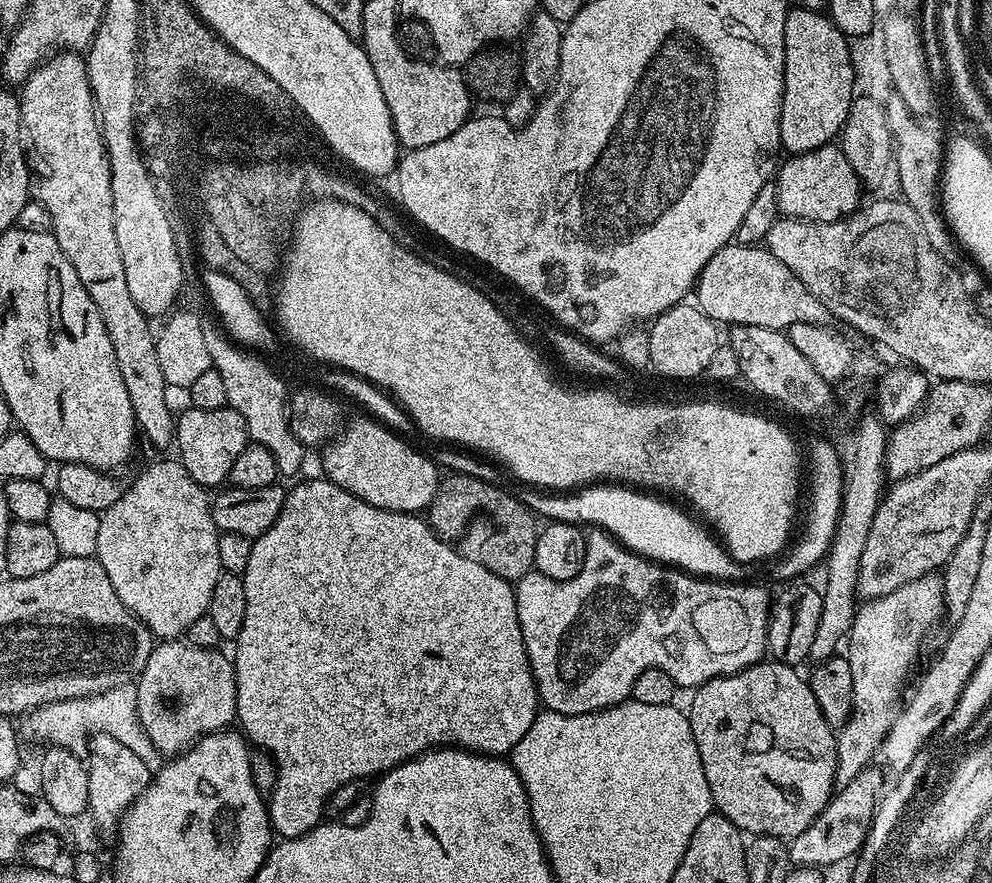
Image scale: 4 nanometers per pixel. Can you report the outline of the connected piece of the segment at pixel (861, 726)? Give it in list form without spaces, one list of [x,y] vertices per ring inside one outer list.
[[[933,574],[923,576],[914,582],[906,582],[906,586],[898,586],[890,594],[880,596],[877,600],[861,603],[856,609],[856,617],[852,623],[852,631],[846,637],[846,657],[853,675],[852,712],[848,721],[836,732],[836,788],[850,786],[862,770],[877,759],[880,746],[885,736],[892,729],[898,715],[896,699],[912,672],[912,663],[920,656],[920,647],[928,636],[928,631],[941,623],[944,616],[944,578],[943,575]]]

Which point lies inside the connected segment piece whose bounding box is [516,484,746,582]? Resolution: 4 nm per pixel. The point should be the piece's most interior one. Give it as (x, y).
(643, 522)

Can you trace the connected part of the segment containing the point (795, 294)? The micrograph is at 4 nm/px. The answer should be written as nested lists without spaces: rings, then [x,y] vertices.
[[[733,242],[718,250],[696,279],[694,300],[720,326],[745,324],[787,330],[798,322],[828,324],[830,320],[826,306],[802,286],[786,262],[778,262],[767,247],[751,244]]]

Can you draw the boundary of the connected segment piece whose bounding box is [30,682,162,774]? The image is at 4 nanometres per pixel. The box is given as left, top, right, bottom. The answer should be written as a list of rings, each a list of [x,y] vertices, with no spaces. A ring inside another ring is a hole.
[[[129,682],[122,686],[114,686],[105,692],[99,692],[96,696],[86,698],[74,698],[73,700],[59,700],[53,704],[44,704],[31,713],[32,728],[48,740],[49,745],[57,748],[69,748],[74,753],[79,753],[89,742],[93,733],[101,732],[110,734],[118,739],[123,745],[138,754],[139,760],[143,761],[146,769],[151,774],[160,771],[162,767],[162,754],[150,742],[142,722],[138,718],[138,698],[136,697],[136,685]]]

